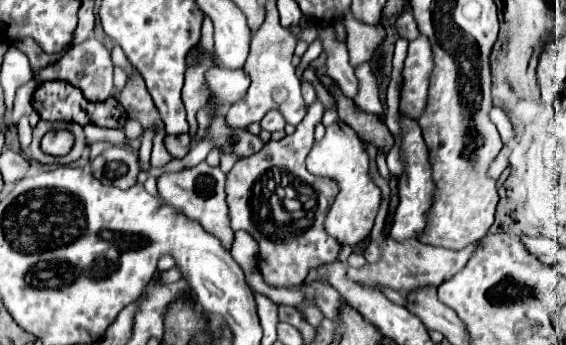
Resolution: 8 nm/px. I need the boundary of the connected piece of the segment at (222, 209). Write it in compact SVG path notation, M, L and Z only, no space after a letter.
M198 163L192 169L184 169L180 173L166 173L158 177L158 193L164 203L180 209L188 219L198 221L208 233L216 235L226 251L230 251L234 241L234 231L228 223L228 207L224 197L224 181L226 177L218 167L210 167L208 163Z

